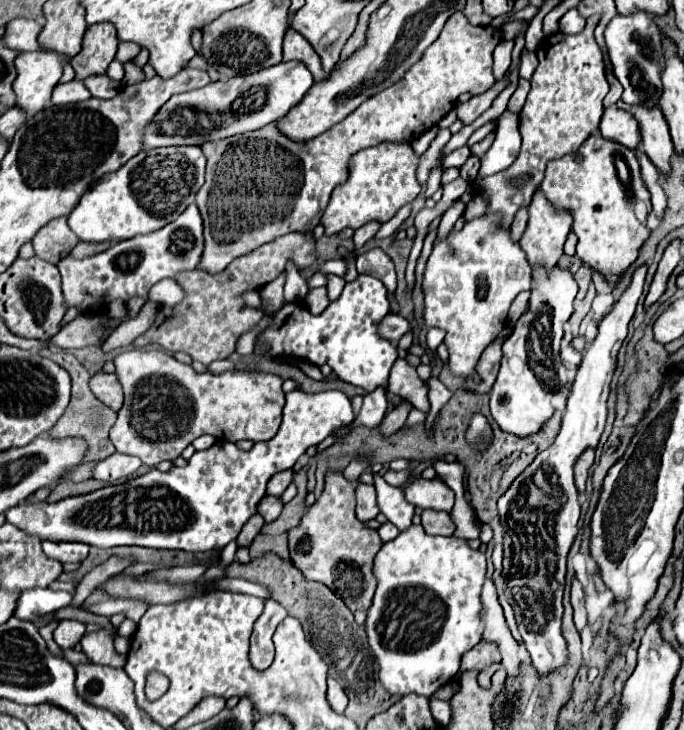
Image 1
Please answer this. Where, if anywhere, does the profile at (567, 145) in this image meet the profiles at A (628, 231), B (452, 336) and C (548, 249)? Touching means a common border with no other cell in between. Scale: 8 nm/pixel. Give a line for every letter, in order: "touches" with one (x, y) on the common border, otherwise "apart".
A: touches (563, 156)
B: touches (499, 222)
C: touches (532, 197)

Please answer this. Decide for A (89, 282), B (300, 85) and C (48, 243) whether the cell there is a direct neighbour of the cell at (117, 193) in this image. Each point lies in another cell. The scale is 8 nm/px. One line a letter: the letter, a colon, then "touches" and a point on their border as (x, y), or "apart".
A: touches (154, 230)
B: touches (171, 145)
C: touches (71, 230)

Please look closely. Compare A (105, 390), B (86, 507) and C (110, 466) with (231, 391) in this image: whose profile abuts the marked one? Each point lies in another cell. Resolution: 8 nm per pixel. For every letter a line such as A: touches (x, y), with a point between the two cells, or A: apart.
A: touches (121, 389)
B: touches (280, 423)
C: touches (131, 455)

